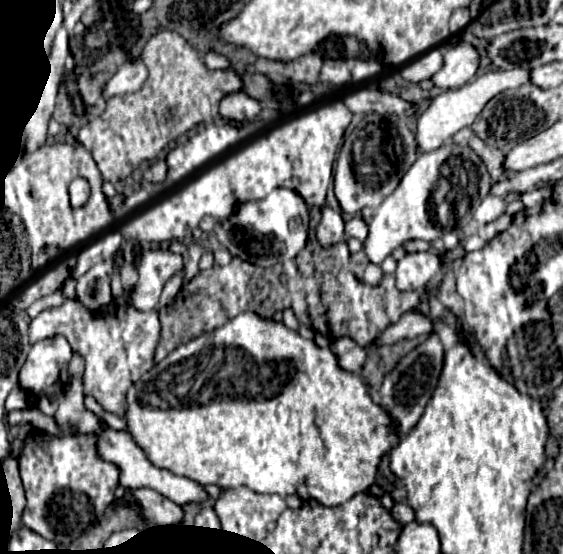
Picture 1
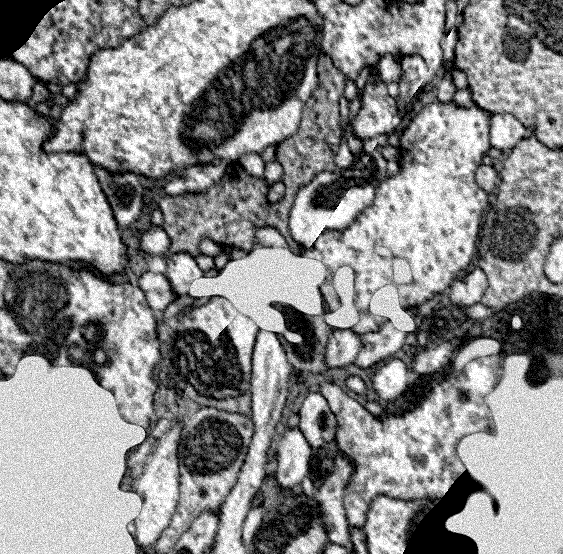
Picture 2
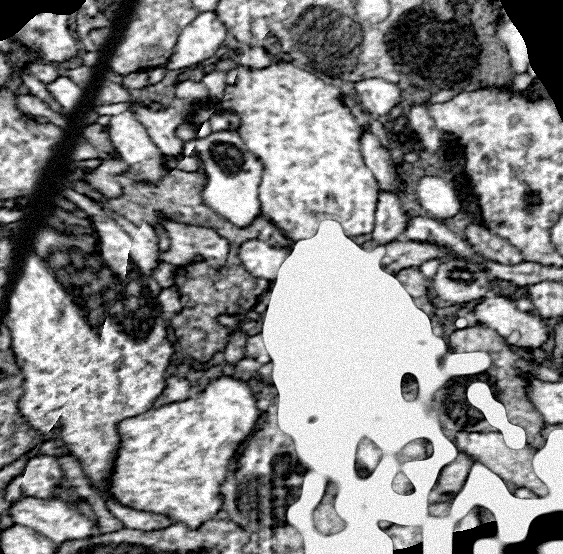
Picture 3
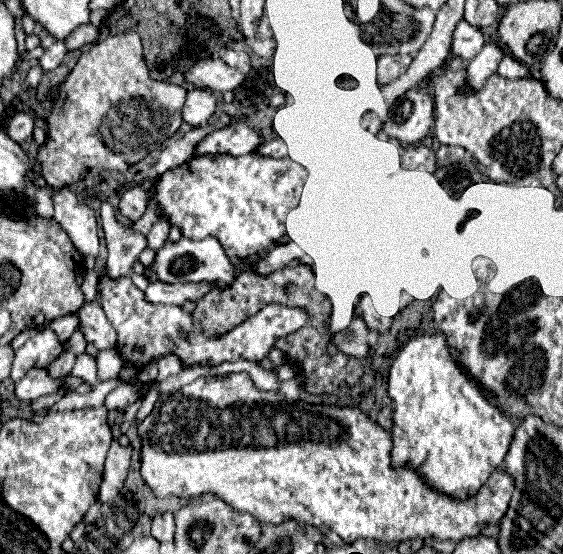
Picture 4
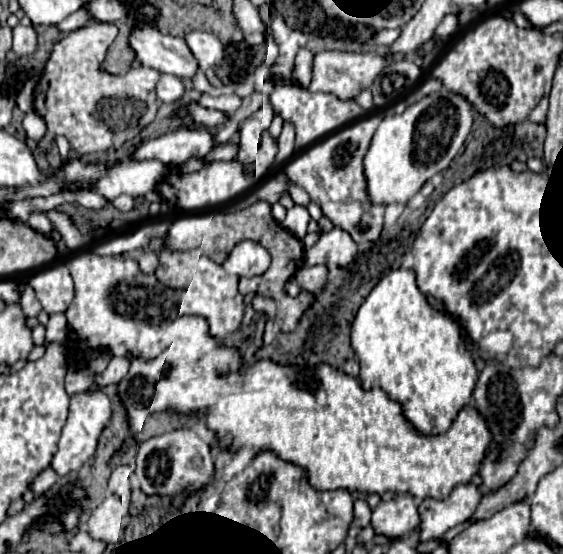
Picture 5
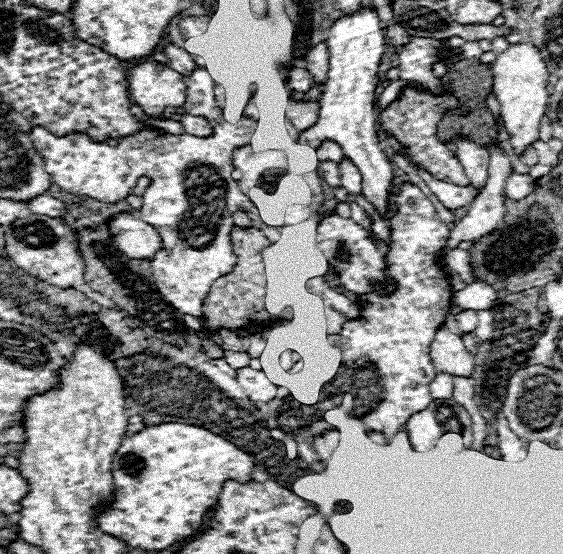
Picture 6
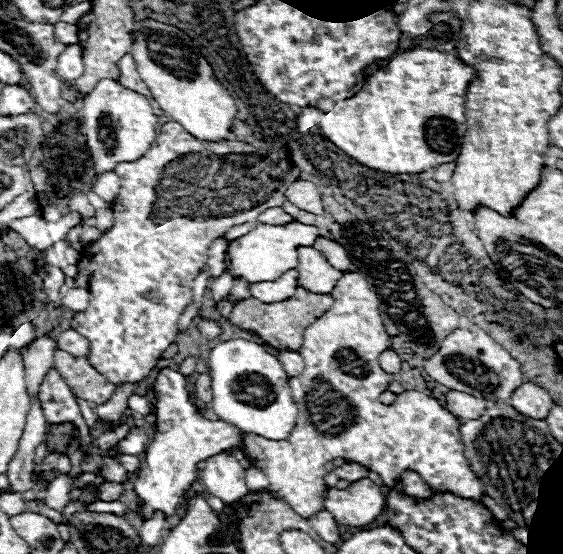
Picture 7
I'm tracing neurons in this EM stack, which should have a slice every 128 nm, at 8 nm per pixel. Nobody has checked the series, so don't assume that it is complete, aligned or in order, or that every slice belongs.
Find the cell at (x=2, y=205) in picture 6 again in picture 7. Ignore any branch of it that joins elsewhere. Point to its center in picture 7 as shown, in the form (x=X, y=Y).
(x=532, y=400)

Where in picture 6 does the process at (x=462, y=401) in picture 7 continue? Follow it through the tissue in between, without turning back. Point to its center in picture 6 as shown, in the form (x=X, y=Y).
(x=44, y=204)

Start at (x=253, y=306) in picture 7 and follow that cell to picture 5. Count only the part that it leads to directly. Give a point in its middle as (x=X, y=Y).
(x=215, y=237)

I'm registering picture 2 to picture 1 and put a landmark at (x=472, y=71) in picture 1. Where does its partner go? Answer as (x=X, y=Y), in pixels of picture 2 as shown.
(x=283, y=448)

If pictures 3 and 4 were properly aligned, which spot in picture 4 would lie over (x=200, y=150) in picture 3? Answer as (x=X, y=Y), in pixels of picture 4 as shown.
(x=180, y=286)

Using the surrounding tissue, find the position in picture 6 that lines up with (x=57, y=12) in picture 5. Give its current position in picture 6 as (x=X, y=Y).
(x=504, y=84)

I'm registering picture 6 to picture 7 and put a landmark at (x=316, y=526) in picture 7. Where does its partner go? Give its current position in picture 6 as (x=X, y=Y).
(x=189, y=61)

